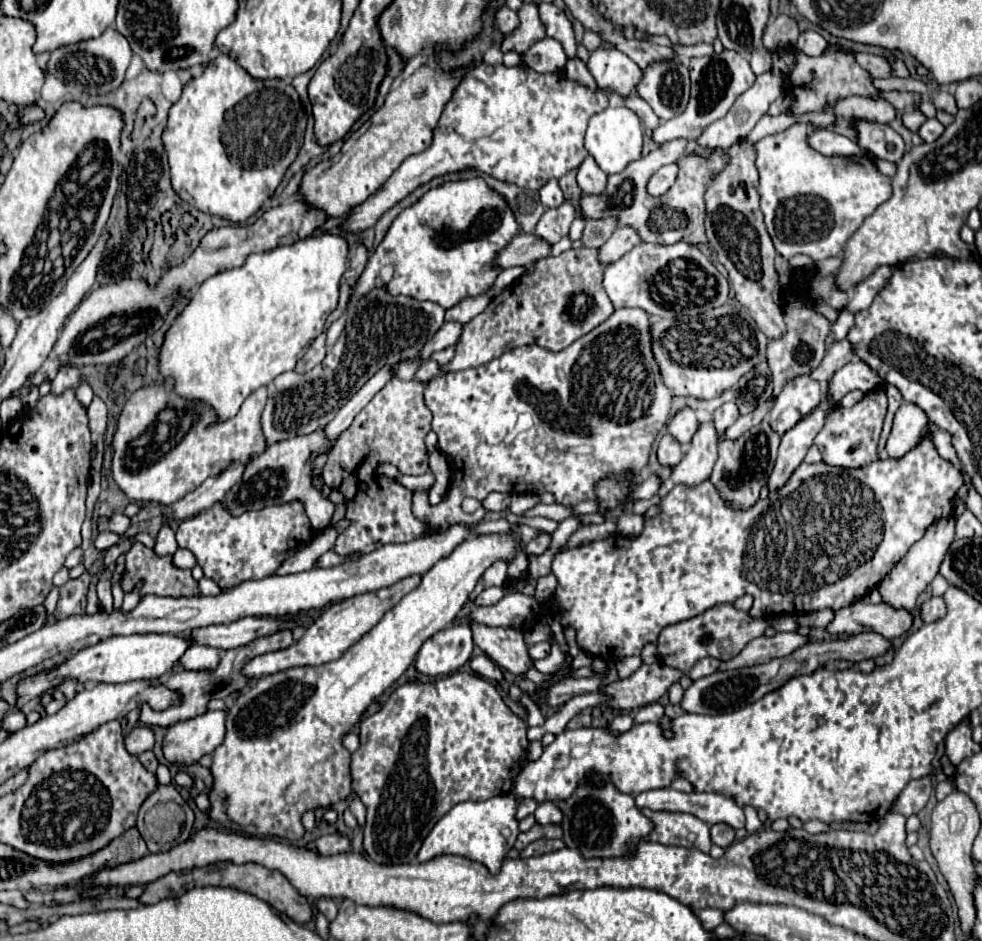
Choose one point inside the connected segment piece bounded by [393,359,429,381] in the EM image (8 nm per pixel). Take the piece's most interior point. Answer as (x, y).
(406, 371)

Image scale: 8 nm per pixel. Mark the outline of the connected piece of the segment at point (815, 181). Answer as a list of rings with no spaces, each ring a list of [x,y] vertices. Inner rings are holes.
[[[793,123],[789,129],[757,141],[755,149],[757,149],[755,165],[759,169],[761,211],[765,215],[765,225],[777,253],[781,253],[787,259],[791,259],[797,253],[807,255],[813,261],[837,257],[845,249],[847,239],[859,229],[859,225],[883,201],[887,201],[887,197],[891,197],[891,179],[881,175],[869,157],[821,155],[819,151],[805,143],[805,123]]]

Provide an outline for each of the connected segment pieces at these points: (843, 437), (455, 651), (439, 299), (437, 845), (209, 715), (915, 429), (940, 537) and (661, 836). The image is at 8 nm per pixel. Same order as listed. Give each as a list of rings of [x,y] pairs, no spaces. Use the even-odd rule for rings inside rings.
[[[873,389],[865,393],[865,397],[849,409],[837,405],[831,411],[829,419],[825,421],[823,429],[815,437],[815,445],[819,447],[823,461],[847,469],[857,469],[869,465],[871,461],[877,461],[877,445],[879,445],[885,411],[887,411],[887,395],[883,389]]]
[[[453,625],[437,635],[439,645],[429,639],[417,653],[417,671],[431,677],[455,673],[471,659],[475,647],[469,625]]]
[[[473,177],[473,179],[445,181],[439,187],[429,189],[417,203],[403,209],[395,217],[387,235],[377,245],[375,253],[369,257],[367,267],[361,273],[359,283],[355,287],[355,297],[351,305],[359,297],[363,297],[363,293],[369,293],[375,287],[385,287],[391,293],[403,293],[419,301],[435,301],[445,309],[451,309],[463,299],[485,295],[493,287],[497,275],[503,271],[495,263],[497,253],[505,249],[509,241],[519,233],[521,233],[521,225],[517,223],[509,203],[495,189],[491,189],[485,183],[485,179]]]
[[[513,793],[497,795],[485,801],[463,801],[437,821],[437,825],[423,841],[417,859],[425,863],[439,855],[459,855],[483,863],[489,869],[489,873],[499,873],[505,855],[513,849],[513,843],[519,835],[519,823],[515,819],[515,811],[517,811],[517,797]]]
[[[207,711],[199,717],[171,725],[163,739],[163,753],[167,761],[173,761],[173,763],[179,761],[189,765],[199,761],[203,755],[213,753],[223,743],[223,737],[225,737],[225,711]]]
[[[901,403],[899,411],[895,413],[891,435],[887,439],[889,457],[903,457],[907,449],[913,449],[929,433],[929,427],[931,421],[919,405]]]
[[[947,517],[943,521],[935,521],[935,525],[931,525],[927,529],[927,533],[923,535],[923,539],[919,539],[909,551],[907,555],[891,569],[891,573],[879,583],[879,593],[883,597],[883,603],[887,603],[893,609],[907,609],[907,611],[915,611],[915,601],[917,595],[933,581],[933,577],[939,573],[939,565],[951,545],[955,537],[955,519]]]
[[[641,809],[643,815],[651,817],[655,829],[647,837],[647,841],[657,841],[663,845],[681,845],[681,847],[697,847],[703,853],[709,853],[711,849],[711,837],[709,837],[709,825],[697,819],[689,813],[669,813],[669,811],[651,811]],[[689,835],[695,835],[693,841],[689,841]]]

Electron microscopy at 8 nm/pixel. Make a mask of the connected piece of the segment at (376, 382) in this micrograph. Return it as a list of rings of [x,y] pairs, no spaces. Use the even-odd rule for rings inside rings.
[[[385,365],[383,369],[379,369],[379,373],[375,373],[341,409],[339,413],[335,415],[335,419],[325,427],[325,433],[327,437],[331,439],[337,439],[339,433],[343,433],[343,429],[347,429],[347,425],[351,425],[353,417],[371,401],[371,397],[383,389],[383,385],[393,377],[393,371],[391,371],[391,365]]]

